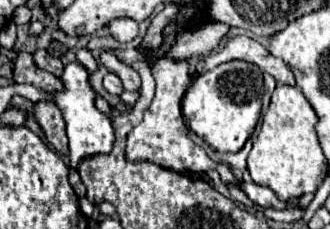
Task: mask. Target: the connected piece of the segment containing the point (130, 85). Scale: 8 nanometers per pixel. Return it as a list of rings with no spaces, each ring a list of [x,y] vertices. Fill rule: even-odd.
[[[102,53],[100,55],[100,63],[106,65],[112,73],[116,73],[120,77],[120,81],[124,83],[126,91],[138,91],[140,89],[140,77],[138,77],[138,73],[130,65],[118,61],[112,53]]]

